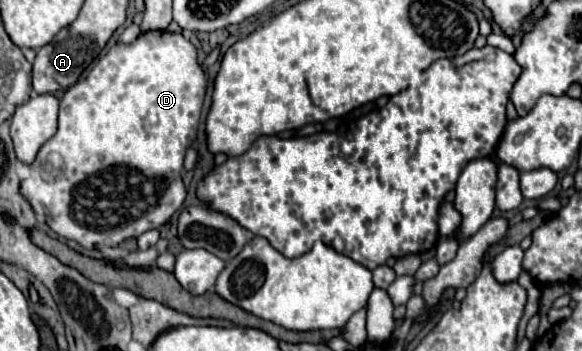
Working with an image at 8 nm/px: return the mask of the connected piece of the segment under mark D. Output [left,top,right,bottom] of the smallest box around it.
[19,30,207,248]

